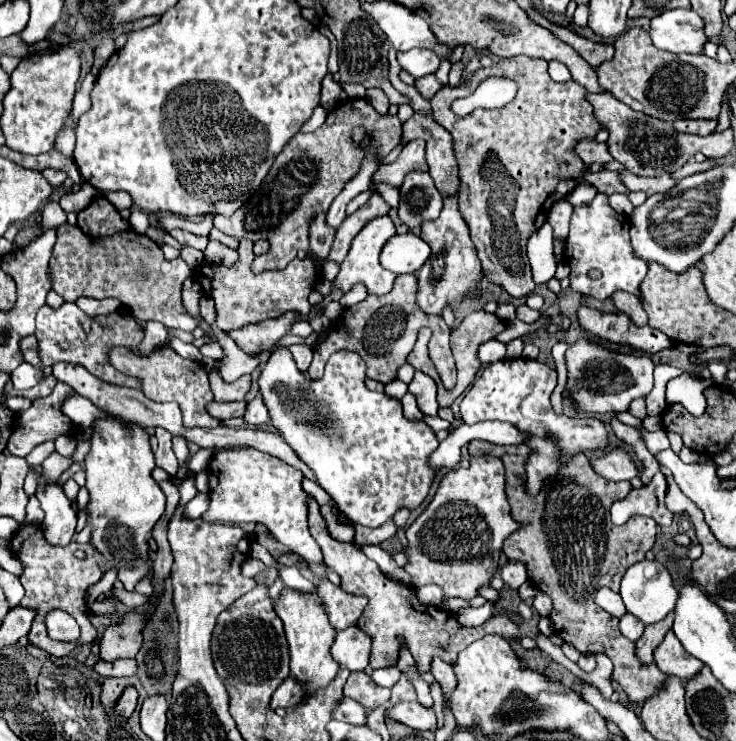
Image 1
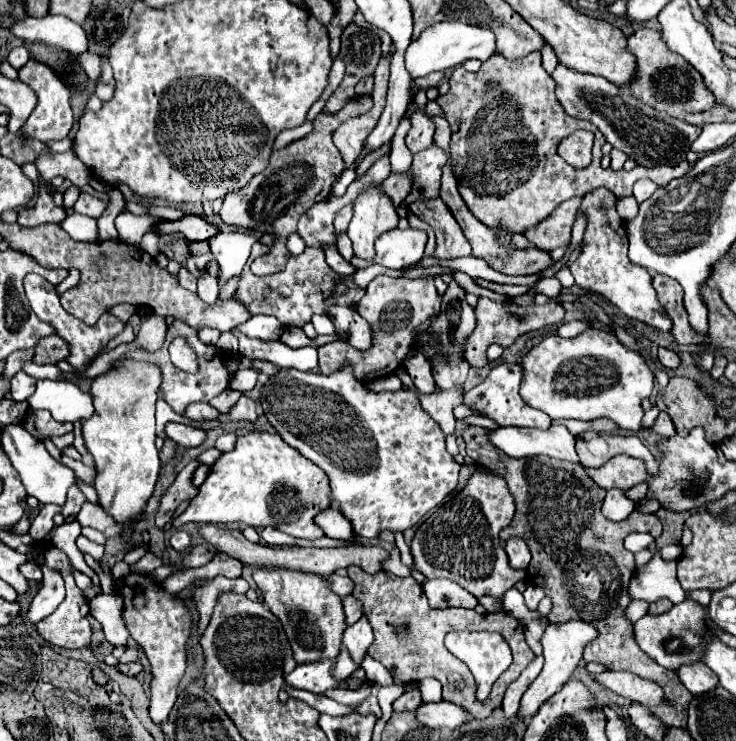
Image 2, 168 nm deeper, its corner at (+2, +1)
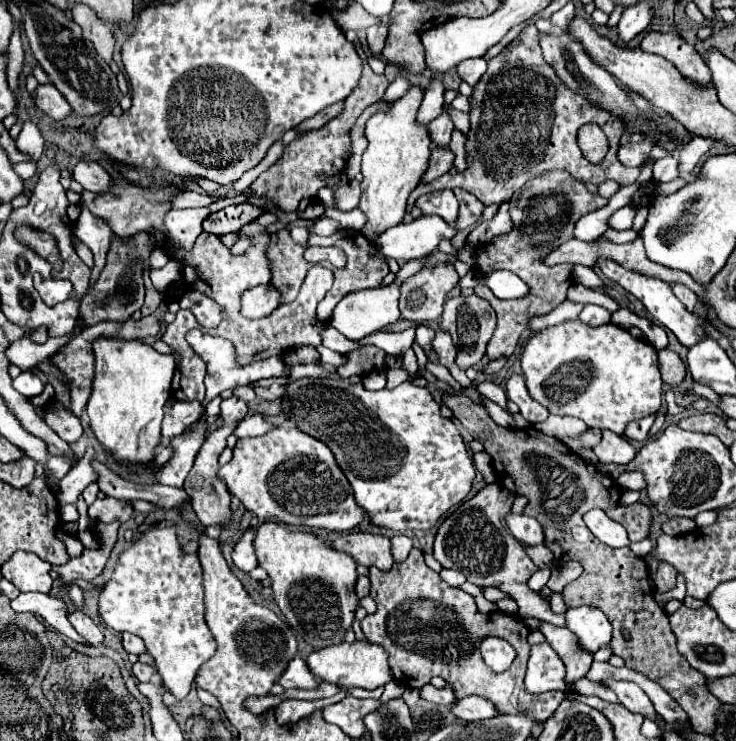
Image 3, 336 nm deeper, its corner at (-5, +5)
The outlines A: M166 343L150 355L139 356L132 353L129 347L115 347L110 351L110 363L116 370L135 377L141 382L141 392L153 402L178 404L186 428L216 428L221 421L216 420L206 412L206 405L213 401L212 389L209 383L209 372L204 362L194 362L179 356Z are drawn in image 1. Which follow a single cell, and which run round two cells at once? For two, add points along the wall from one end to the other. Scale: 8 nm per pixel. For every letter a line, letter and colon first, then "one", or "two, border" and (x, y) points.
A: one

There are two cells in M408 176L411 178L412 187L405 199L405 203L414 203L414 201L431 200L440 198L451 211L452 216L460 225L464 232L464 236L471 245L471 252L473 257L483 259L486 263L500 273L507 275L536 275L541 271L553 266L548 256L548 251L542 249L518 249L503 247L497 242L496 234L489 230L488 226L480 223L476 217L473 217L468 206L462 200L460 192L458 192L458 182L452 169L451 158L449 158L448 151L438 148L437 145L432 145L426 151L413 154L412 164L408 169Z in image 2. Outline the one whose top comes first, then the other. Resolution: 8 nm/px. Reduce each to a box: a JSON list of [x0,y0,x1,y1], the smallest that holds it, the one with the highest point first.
[[405,145,448,204],[439,158,553,276]]

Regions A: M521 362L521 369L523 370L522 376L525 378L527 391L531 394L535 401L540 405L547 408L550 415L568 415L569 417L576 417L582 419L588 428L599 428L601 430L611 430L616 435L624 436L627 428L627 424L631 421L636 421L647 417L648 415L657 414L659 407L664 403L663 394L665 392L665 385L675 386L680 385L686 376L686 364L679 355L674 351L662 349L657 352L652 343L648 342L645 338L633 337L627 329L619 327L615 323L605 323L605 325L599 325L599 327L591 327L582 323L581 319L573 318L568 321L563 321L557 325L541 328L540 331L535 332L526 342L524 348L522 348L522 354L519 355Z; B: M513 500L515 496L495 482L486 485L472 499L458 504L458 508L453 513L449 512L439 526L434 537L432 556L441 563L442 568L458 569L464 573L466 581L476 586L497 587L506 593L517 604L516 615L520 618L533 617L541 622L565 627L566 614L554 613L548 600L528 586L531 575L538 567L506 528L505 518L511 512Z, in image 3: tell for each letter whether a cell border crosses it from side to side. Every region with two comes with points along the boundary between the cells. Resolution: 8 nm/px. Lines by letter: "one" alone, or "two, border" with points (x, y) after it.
A: two, border (658, 352), (658, 369), (660, 379), (664, 385)
B: one

